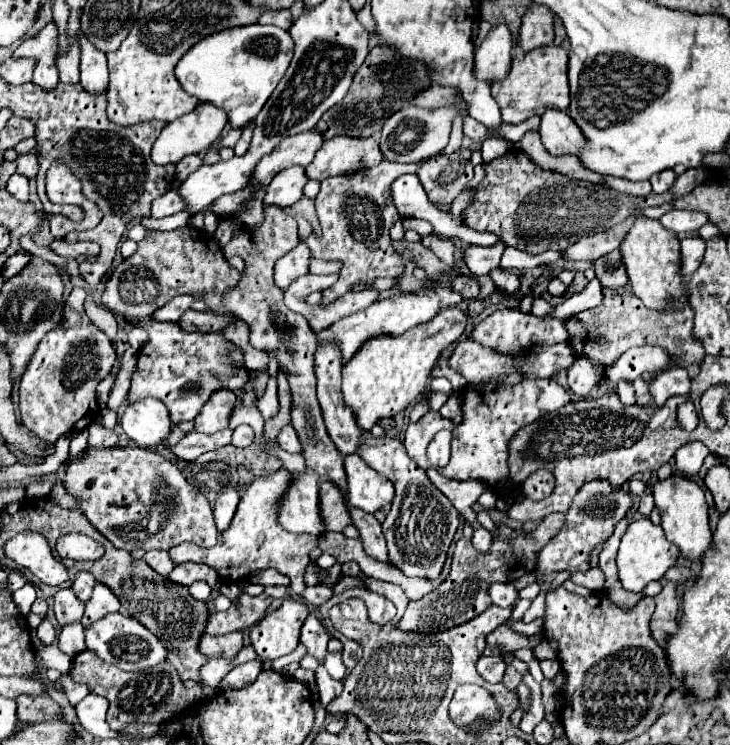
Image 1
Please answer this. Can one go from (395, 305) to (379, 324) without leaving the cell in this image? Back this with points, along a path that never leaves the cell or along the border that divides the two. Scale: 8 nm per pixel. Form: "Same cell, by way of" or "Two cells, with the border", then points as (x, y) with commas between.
Same cell, by way of (383, 313)

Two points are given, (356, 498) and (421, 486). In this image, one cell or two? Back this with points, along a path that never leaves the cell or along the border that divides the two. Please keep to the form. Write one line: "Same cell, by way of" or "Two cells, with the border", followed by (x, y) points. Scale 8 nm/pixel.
Two cells, with the border (357, 453), (362, 460), (366, 461), (370, 468), (373, 468), (378, 474), (394, 483), (395, 496), (391, 504)

